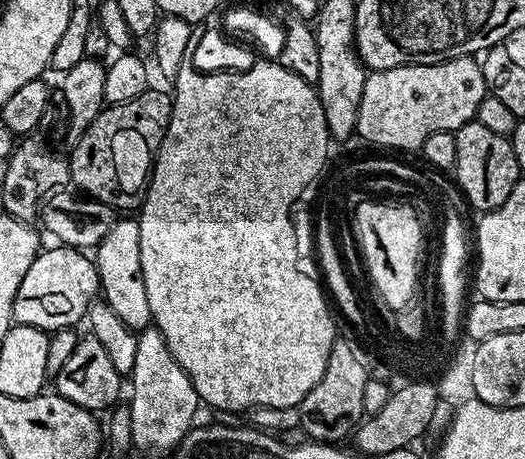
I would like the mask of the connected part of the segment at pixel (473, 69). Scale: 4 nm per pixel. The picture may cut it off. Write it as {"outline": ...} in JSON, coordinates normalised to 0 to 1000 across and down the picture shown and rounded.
{"outline":[[[876,120],[840,137],[789,137],[783,146],[752,146],[703,161],[697,194],[690,194],[690,229],[682,237],[678,294],[724,320],[764,320],[770,329],[806,322],[811,298],[836,285],[865,285],[905,261],[910,229],[918,229],[930,187],[905,126]]]}

